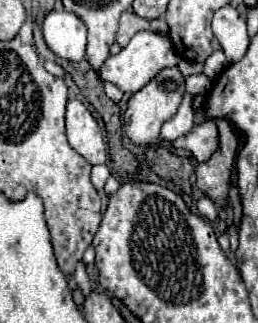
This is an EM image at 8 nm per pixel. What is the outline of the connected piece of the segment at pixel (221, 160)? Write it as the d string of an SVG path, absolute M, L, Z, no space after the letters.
M225 118L215 120L219 130L219 148L207 162L197 164L197 188L215 204L227 204L227 190L231 184L231 168L239 150L239 136Z

